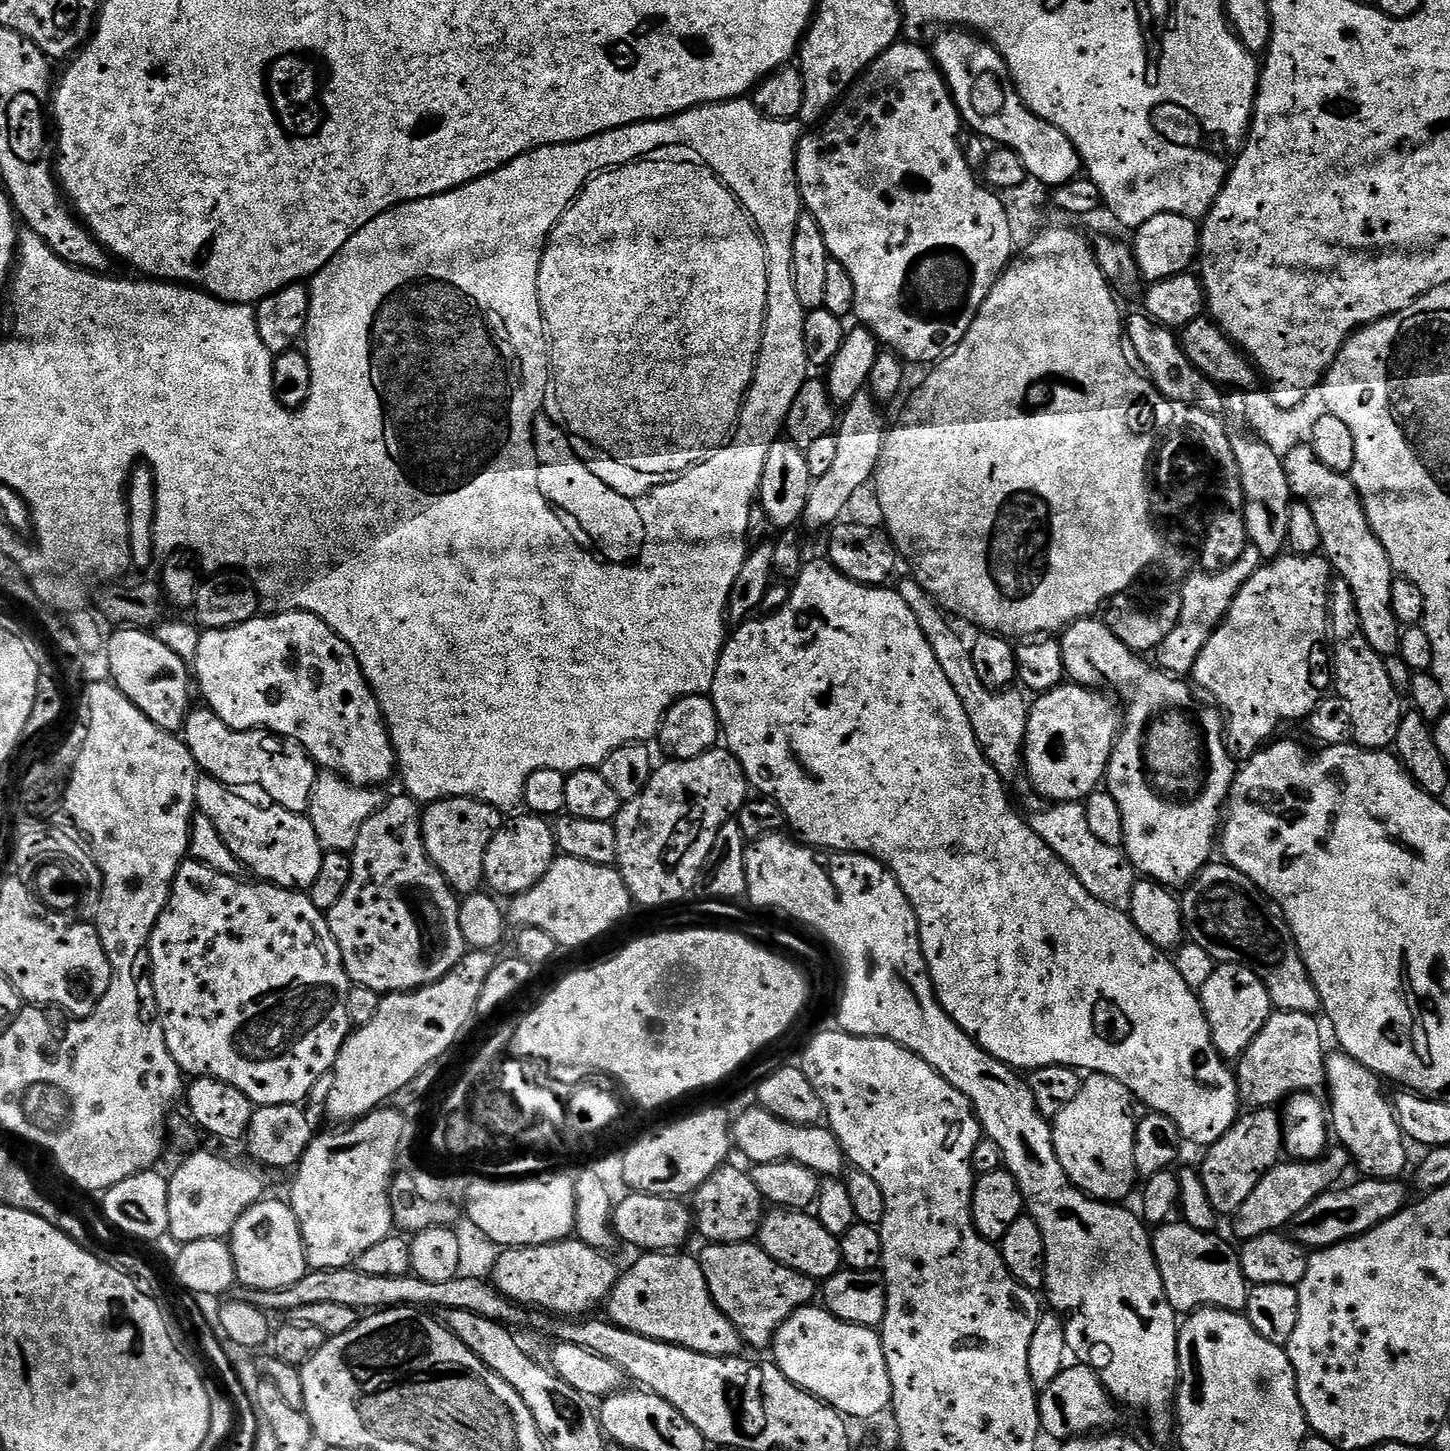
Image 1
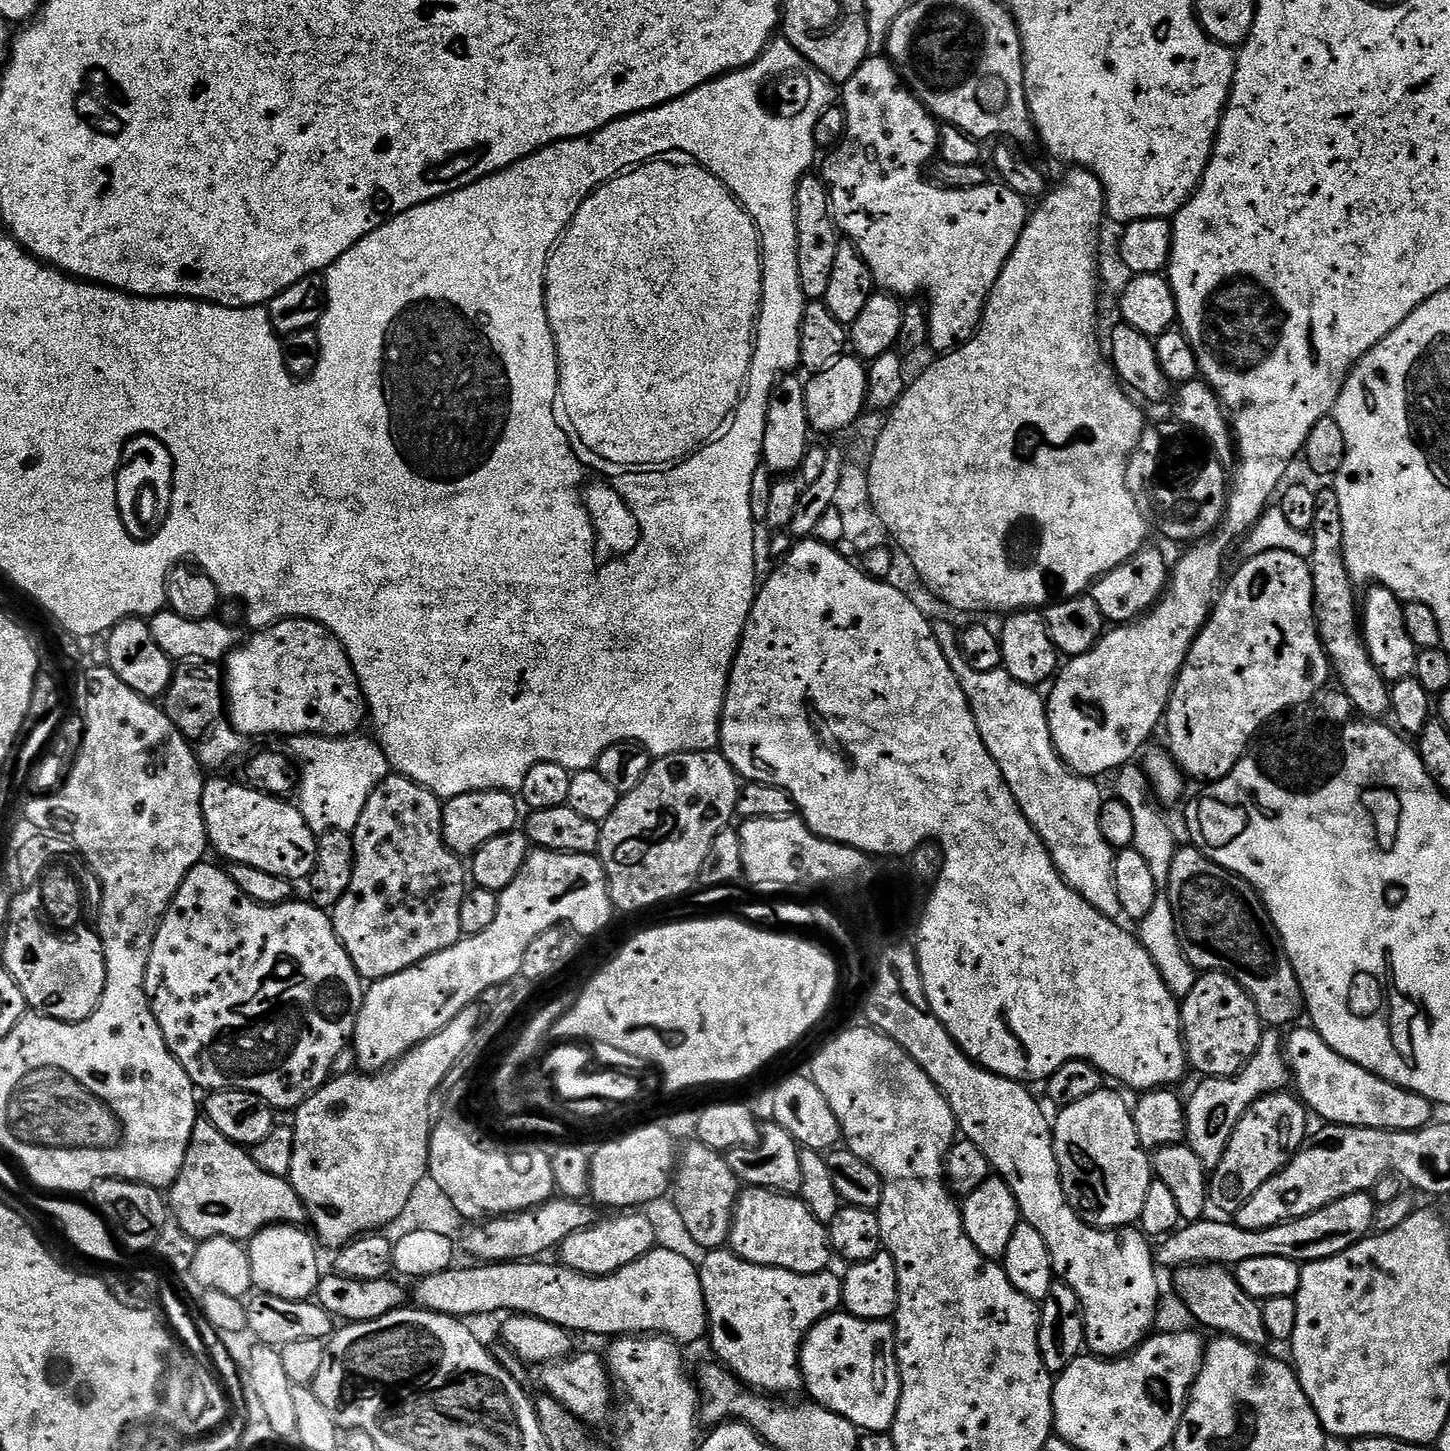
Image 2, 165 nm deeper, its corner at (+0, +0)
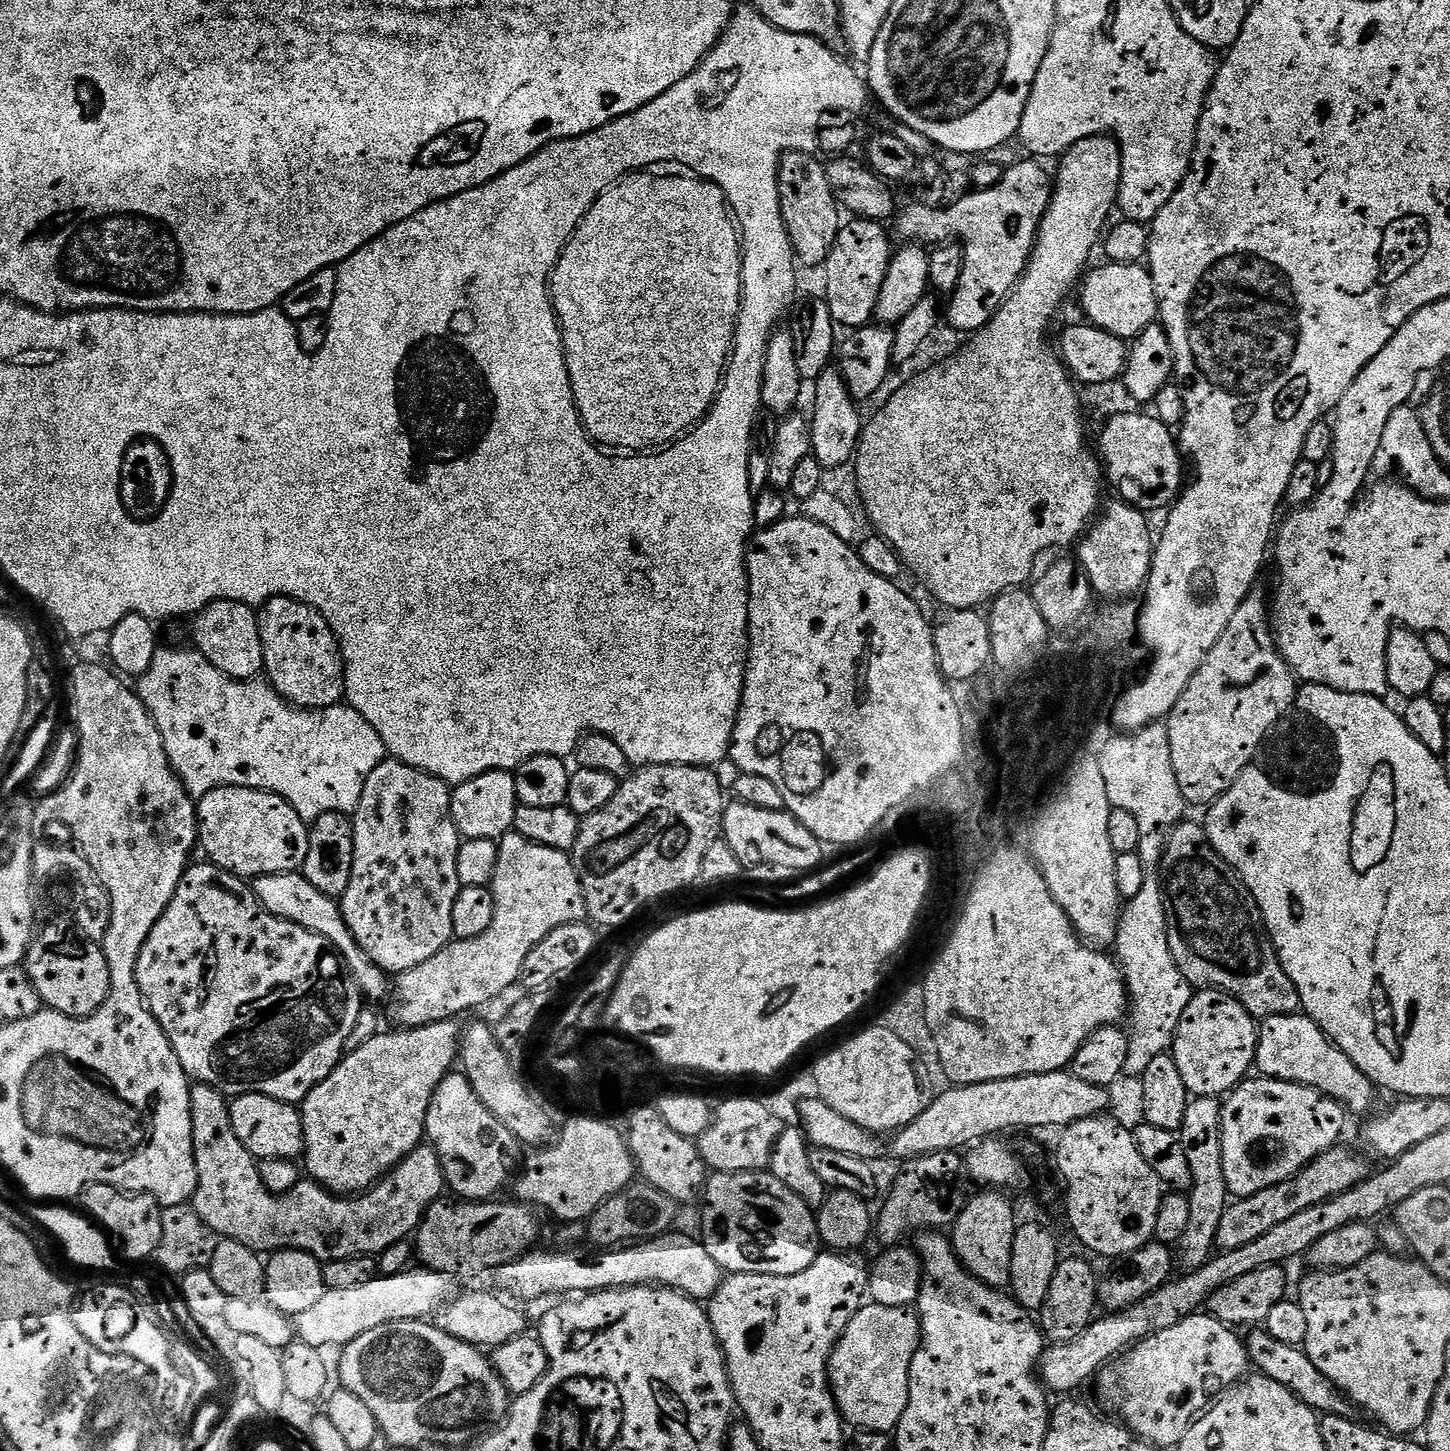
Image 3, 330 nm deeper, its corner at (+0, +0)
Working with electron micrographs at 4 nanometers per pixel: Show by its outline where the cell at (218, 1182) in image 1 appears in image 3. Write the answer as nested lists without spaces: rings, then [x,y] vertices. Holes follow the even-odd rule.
[[[196,1084],[192,1088],[190,1098],[192,1149],[198,1186],[190,1204],[195,1208],[198,1218],[220,1238],[237,1240],[242,1242],[242,1246],[252,1248],[261,1254],[291,1250],[305,1252],[321,1262],[355,1256],[376,1258],[400,1241],[407,1241],[424,1221],[429,1206],[445,1195],[444,1163],[441,1162],[435,1148],[421,1146],[415,1148],[401,1164],[397,1164],[380,1183],[367,1189],[366,1194],[335,1196],[317,1180],[302,1178],[298,1186],[294,1186],[294,1190],[276,1196],[270,1190],[266,1190],[256,1157],[248,1153],[242,1142],[238,1142],[238,1134],[234,1134],[234,1126],[230,1122],[229,1103],[229,1097],[218,1089],[211,1088],[209,1084]]]

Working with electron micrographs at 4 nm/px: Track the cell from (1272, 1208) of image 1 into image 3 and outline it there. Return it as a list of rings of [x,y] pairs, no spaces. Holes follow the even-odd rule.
[[[1337,1146],[1303,1168],[1293,1180],[1282,1182],[1278,1186],[1270,1186],[1253,1196],[1236,1198],[1229,1203],[1222,1214],[1222,1226],[1218,1226],[1217,1245],[1223,1251],[1238,1250],[1238,1246],[1246,1246],[1246,1242],[1254,1242],[1254,1238],[1262,1238],[1266,1230],[1274,1230],[1278,1222],[1286,1222],[1286,1218],[1294,1218],[1302,1210],[1310,1206],[1318,1206],[1318,1202],[1326,1202],[1354,1186],[1358,1186],[1370,1174],[1370,1167],[1356,1152],[1345,1146]]]

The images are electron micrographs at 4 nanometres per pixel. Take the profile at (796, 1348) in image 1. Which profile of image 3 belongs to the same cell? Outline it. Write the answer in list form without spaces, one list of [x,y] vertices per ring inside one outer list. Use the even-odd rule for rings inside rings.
[[[865,1303],[832,1351],[828,1382],[840,1414],[853,1429],[895,1433],[908,1405],[910,1366],[922,1343],[920,1317],[912,1308]]]

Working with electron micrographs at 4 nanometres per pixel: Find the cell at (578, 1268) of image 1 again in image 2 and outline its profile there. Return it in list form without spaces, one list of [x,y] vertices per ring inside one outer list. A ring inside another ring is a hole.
[[[632,1210],[627,1214],[612,1214],[609,1220],[608,1217],[601,1218],[594,1226],[570,1234],[570,1238],[563,1240],[559,1246],[559,1263],[584,1276],[609,1276],[622,1266],[630,1266],[658,1244],[651,1218],[642,1213],[640,1210]]]

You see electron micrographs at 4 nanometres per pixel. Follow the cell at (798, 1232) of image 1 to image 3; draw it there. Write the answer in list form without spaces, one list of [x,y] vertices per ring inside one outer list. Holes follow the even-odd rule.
[[[771,1171],[712,1172],[702,1193],[704,1233],[702,1239],[710,1258],[725,1273],[802,1274],[821,1255],[822,1241],[813,1209],[782,1186]]]

